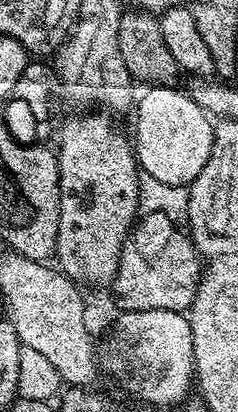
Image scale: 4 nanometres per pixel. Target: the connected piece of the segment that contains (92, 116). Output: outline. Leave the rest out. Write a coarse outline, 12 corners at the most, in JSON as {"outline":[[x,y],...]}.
{"outline":[[104,112],[56,150],[54,255],[111,287],[141,213],[133,143]]}

